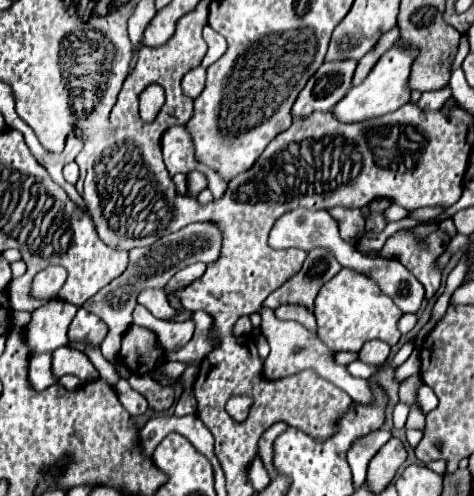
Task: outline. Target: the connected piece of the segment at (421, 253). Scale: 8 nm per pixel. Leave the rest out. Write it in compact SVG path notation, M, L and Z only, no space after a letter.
M398 231L392 237L388 237L380 255L400 259L400 262L424 285L426 297L430 299L438 291L441 284L442 268L436 265L436 261L444 253L444 247L448 245L448 241L450 241L450 237L444 231L430 233L428 237L414 237L414 235L408 235L404 231Z

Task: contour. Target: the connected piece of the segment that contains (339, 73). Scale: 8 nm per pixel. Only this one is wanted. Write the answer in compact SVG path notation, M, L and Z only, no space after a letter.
M356 61L322 63L316 75L310 77L306 87L300 91L292 107L292 115L308 117L314 111L330 111L350 89L354 69Z

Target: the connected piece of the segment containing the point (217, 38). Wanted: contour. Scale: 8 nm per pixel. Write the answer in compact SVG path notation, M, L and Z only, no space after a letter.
M204 29L204 41L206 41L207 51L201 65L208 68L225 53L226 39L220 33L216 33L214 29Z

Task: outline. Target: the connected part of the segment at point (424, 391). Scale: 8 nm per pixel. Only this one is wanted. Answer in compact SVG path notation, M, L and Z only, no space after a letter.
M420 387L418 391L418 401L422 401L424 409L434 409L438 399L436 399L436 393L430 389L430 387Z

